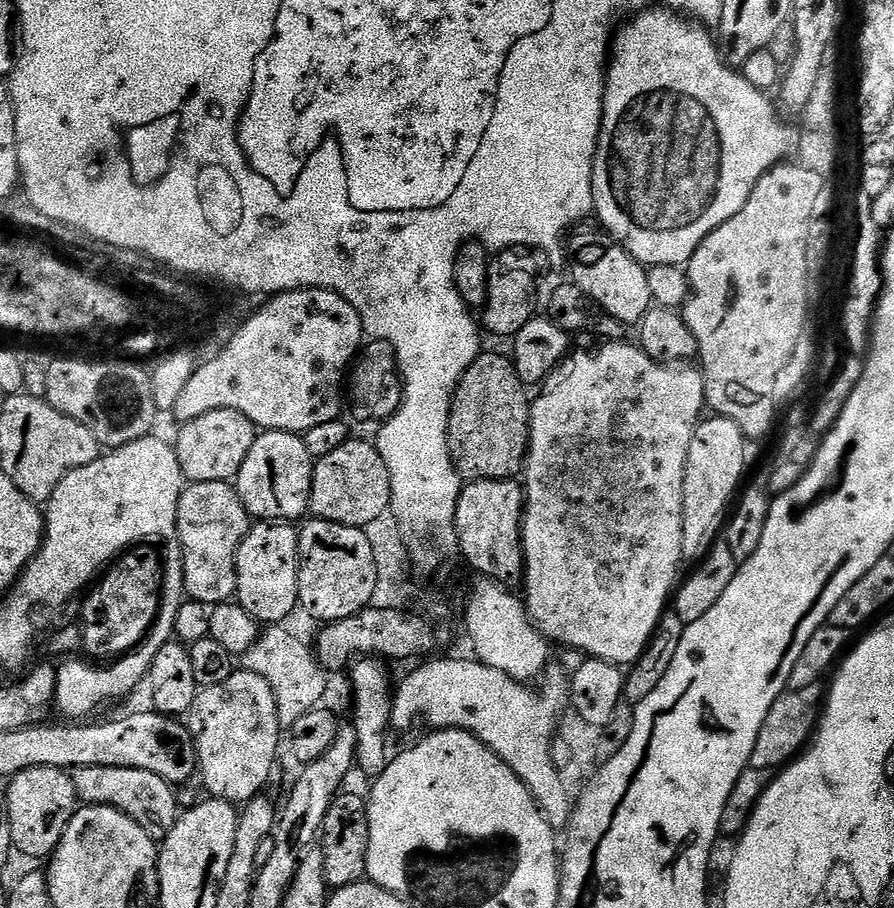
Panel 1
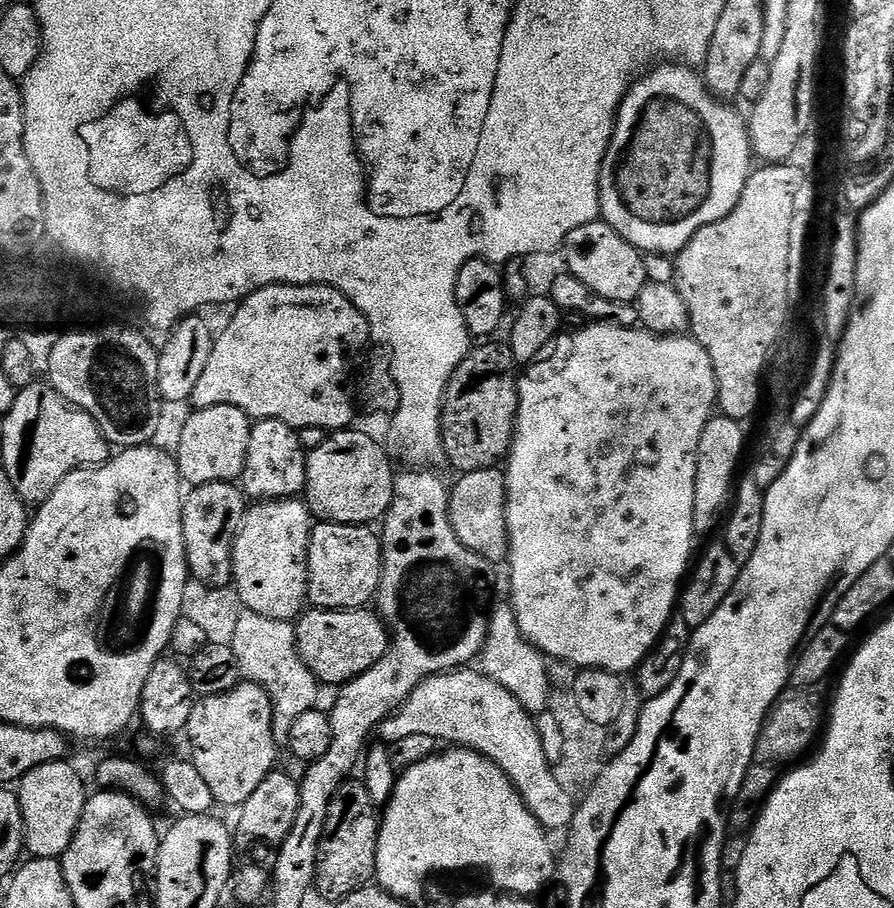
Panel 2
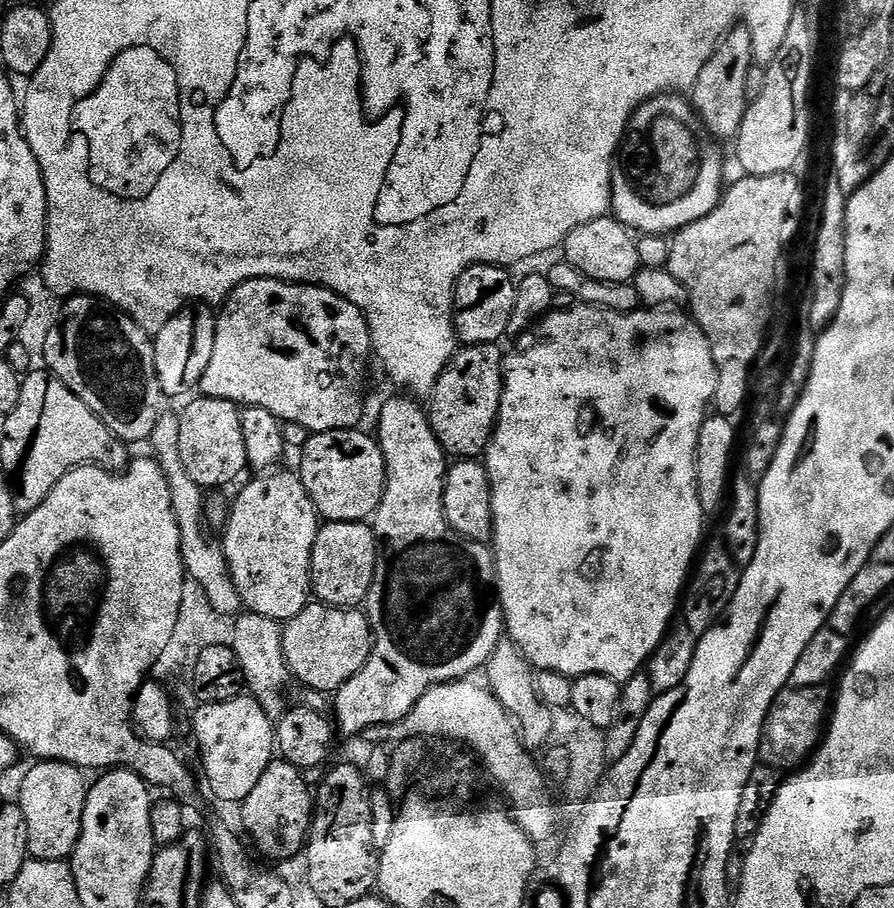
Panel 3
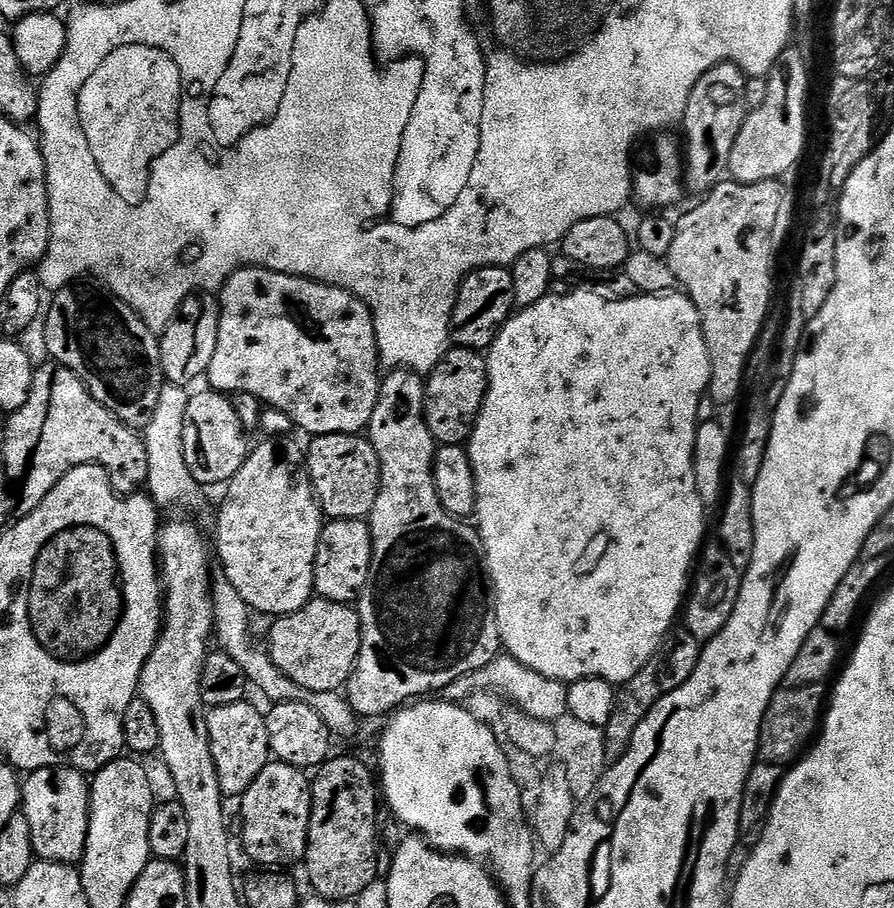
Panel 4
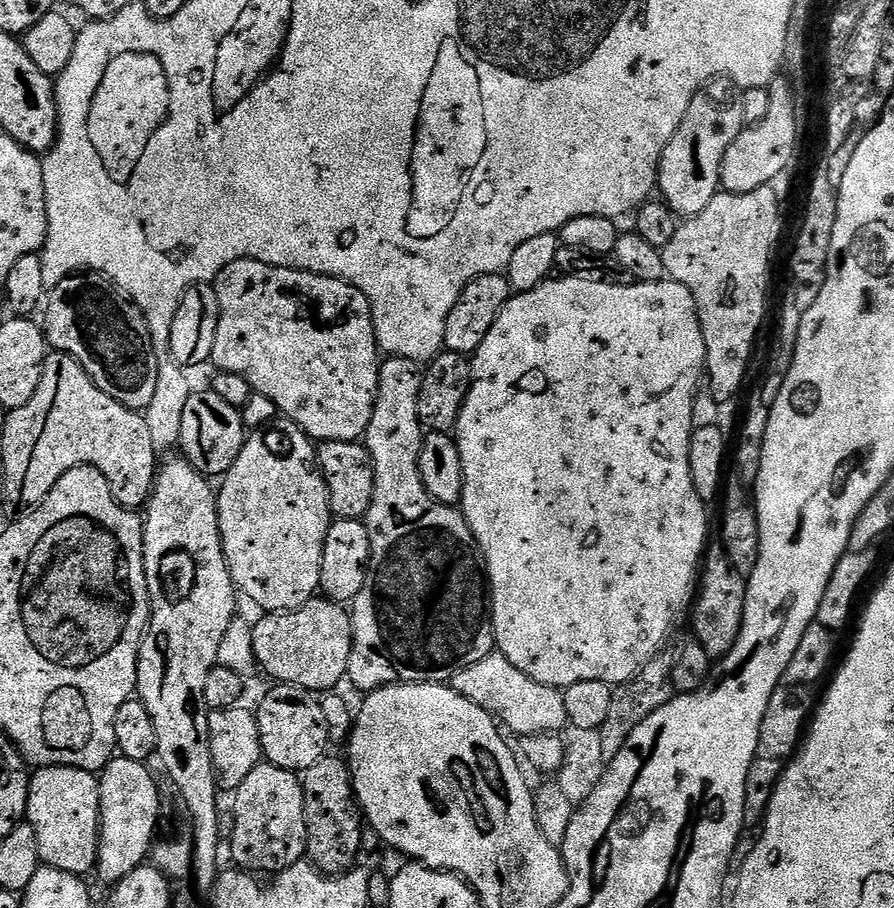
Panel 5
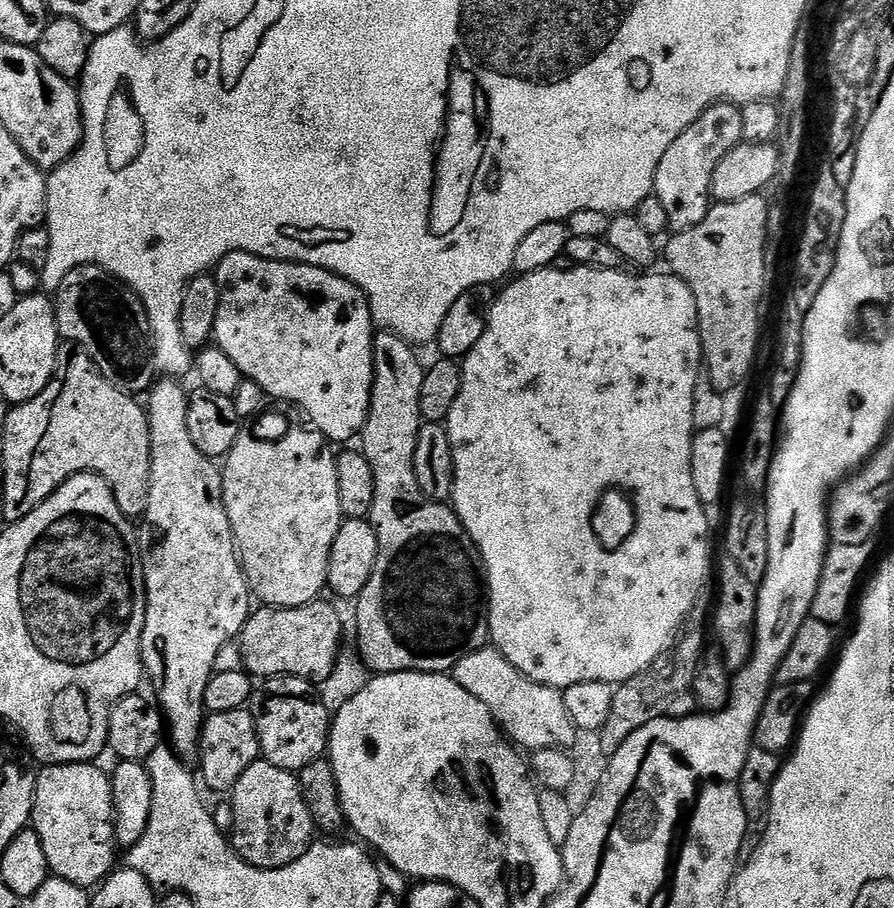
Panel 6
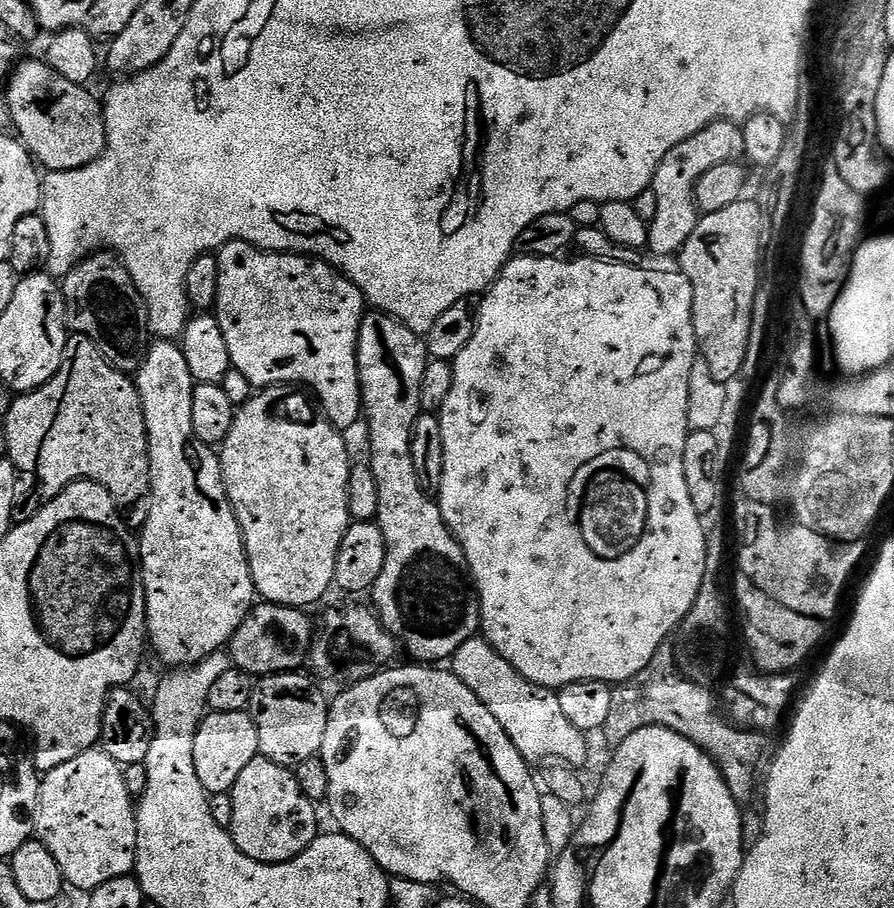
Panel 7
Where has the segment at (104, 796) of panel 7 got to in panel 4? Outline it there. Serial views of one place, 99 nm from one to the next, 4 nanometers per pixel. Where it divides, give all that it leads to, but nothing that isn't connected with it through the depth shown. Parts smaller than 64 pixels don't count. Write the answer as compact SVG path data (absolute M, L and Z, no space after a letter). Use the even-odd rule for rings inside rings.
M71 766L43 768L22 780L22 814L30 822L33 853L41 860L79 865L84 857L90 810L90 780Z

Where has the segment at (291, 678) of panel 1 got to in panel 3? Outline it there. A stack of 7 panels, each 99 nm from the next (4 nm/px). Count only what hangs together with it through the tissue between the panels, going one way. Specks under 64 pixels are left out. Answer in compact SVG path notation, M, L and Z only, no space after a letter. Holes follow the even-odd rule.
M247 610L233 621L231 627L230 647L238 658L240 669L243 670L245 685L274 724L279 723L287 711L288 702L284 698L284 690L286 682L292 678L282 650L282 636L283 629L279 621Z

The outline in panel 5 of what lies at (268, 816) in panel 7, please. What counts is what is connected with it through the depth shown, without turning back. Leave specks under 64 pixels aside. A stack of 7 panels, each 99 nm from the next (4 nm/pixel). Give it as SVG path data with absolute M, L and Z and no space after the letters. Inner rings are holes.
M261 762L254 770L250 770L246 782L235 791L237 806L234 809L234 838L230 841L232 856L241 869L252 874L272 872L279 874L305 859L308 851L308 827L304 813L304 786L301 777L295 772L287 772L278 766Z

